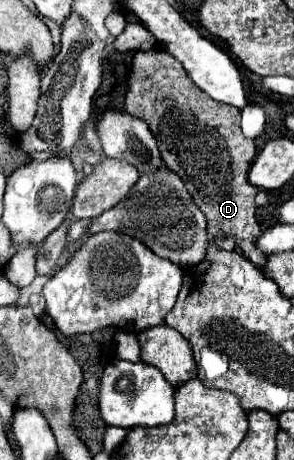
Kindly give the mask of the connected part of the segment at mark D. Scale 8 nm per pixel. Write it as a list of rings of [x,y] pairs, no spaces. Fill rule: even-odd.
[[[163,49],[135,53],[125,111],[149,125],[157,139],[163,163],[183,179],[195,205],[203,211],[209,235],[233,237],[243,255],[255,267],[263,269],[267,253],[259,251],[255,245],[257,237],[263,233],[255,217],[255,195],[259,189],[247,179],[257,147],[253,139],[247,139],[241,133],[241,111],[199,91],[187,71],[183,71],[183,65]],[[165,97],[175,99],[173,109],[163,107]]]

